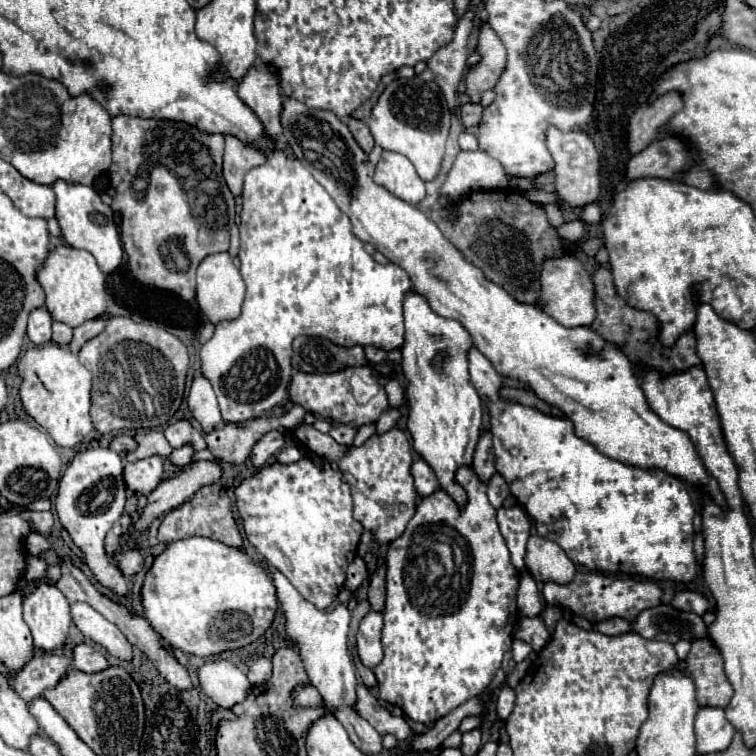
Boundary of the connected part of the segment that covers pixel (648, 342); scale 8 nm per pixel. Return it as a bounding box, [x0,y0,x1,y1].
[591,268,701,372]

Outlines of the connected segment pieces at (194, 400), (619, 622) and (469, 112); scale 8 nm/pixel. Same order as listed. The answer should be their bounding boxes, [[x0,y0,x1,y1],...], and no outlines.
[[189,376,221,432],[595,618,631,636],[461,104,483,128]]

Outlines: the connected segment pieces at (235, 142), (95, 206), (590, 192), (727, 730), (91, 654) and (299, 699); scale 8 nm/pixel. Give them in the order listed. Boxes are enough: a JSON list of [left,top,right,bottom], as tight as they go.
[[223,136,267,196],[51,180,123,274],[547,126,601,206],[695,706,735,752],[73,644,107,672],[291,684,323,708]]

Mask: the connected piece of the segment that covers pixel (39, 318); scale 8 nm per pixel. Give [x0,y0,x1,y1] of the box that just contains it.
[27,306,53,346]

